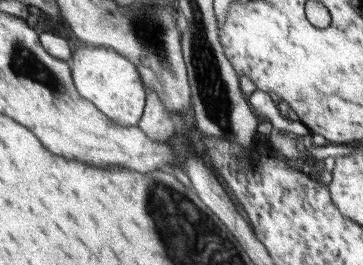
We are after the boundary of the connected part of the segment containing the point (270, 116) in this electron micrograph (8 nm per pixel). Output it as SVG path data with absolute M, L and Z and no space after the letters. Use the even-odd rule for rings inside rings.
M257 90L253 92L248 98L250 107L254 110L255 114L259 118L264 118L267 122L271 123L274 129L279 131L289 130L289 132L295 132L295 135L303 136L307 134L307 128L300 121L286 120L281 114L275 102L271 100L268 93Z

